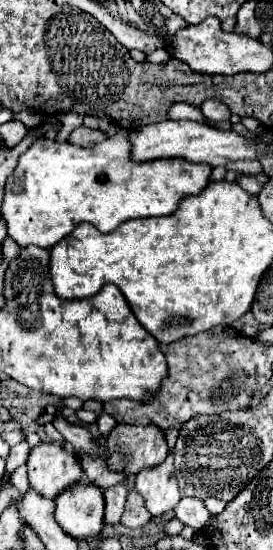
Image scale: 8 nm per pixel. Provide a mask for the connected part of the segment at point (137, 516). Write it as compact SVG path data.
M130 489L128 501L126 501L126 511L122 515L122 525L136 529L136 527L144 527L150 519L152 519L152 515L148 515L148 509L144 507L144 499L138 495L136 489Z

